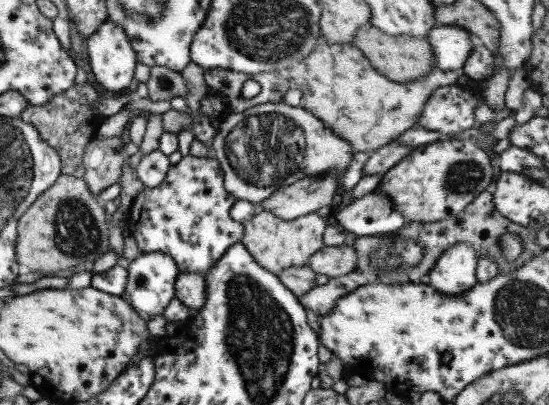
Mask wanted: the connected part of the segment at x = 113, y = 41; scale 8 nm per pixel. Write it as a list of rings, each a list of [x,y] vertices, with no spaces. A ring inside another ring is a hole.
[[[103,21],[99,24],[99,28],[86,38],[86,47],[91,74],[95,76],[99,88],[103,88],[107,95],[123,94],[133,80],[136,58],[121,26],[111,21]]]

